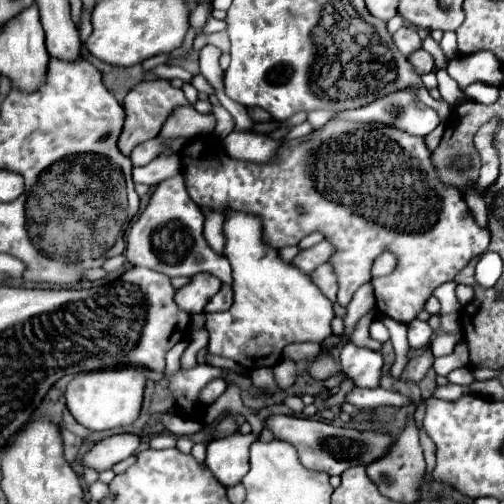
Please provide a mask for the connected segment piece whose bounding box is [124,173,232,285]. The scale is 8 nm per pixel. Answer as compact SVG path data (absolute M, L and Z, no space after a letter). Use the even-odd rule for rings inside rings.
M182 173L158 183L148 199L146 209L132 225L128 233L126 245L126 259L136 267L148 267L152 271L164 273L168 277L192 277L196 273L212 273L216 275L222 285L232 285L232 269L226 257L214 255L210 251L204 235L202 235L204 215L200 207L190 199Z

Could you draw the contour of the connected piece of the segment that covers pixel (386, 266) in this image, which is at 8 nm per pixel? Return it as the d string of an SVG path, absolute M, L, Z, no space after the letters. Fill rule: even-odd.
M384 252L379 255L374 261L374 267L372 267L372 279L374 277L382 277L382 275L388 275L397 265L396 257L390 252Z

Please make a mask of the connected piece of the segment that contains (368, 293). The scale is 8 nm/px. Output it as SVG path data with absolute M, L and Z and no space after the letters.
M364 283L352 297L350 305L346 307L348 309L348 315L344 319L344 325L346 325L346 331L344 333L352 333L356 321L370 309L376 309L376 303L374 303L374 289L372 289L372 283Z

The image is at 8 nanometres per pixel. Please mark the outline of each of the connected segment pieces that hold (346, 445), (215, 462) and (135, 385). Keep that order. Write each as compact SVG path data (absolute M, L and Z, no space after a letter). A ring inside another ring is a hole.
M270 415L264 419L264 427L268 427L274 435L274 439L292 443L298 451L300 463L310 469L310 471L320 471L326 475L340 475L346 467L350 465L368 465L372 459L382 457L388 447L392 445L392 439L388 435L378 435L378 433L360 433L354 429L344 429L336 427L332 423L324 421L314 421L306 417L296 417L296 415Z
M234 433L208 443L206 467L224 487L238 485L248 473L248 447L254 439L254 435Z
M126 367L116 371L92 371L76 375L66 387L66 407L72 417L86 429L118 429L132 425L142 409L146 375L142 367Z

